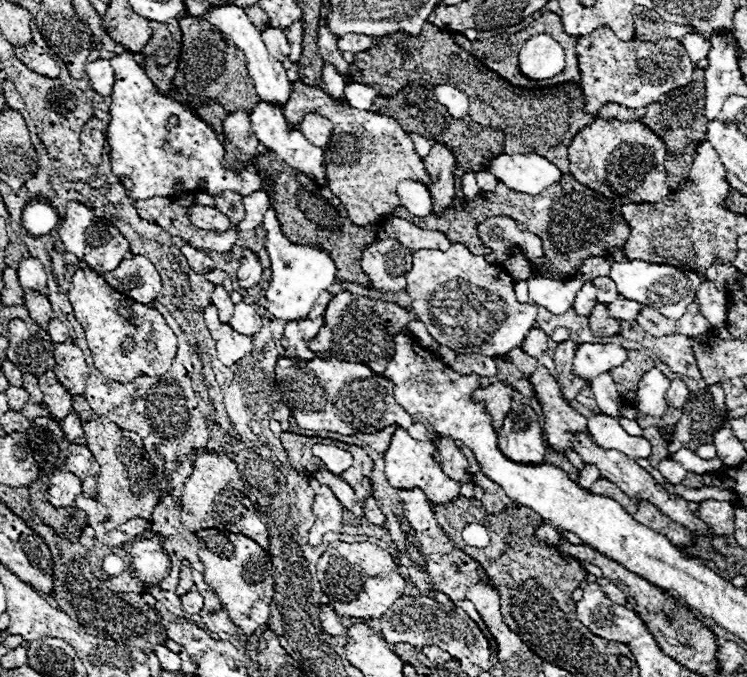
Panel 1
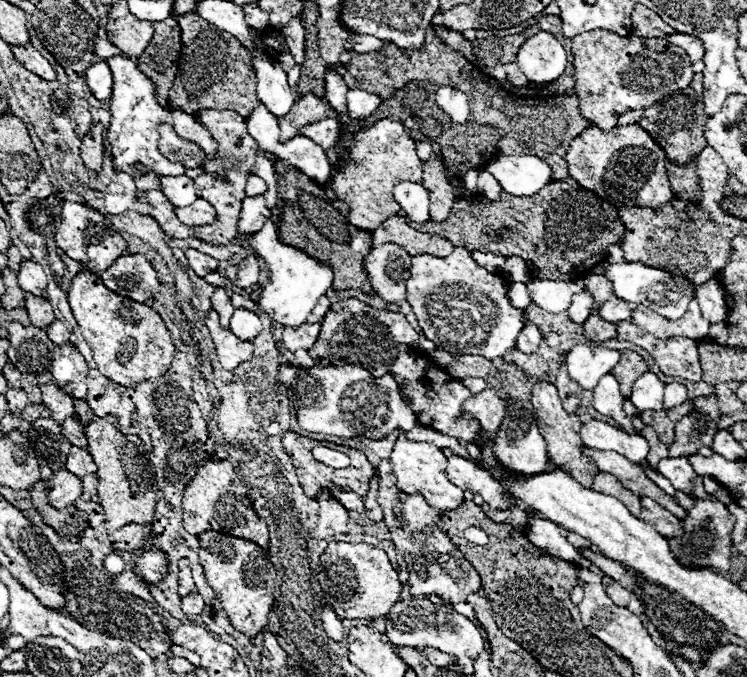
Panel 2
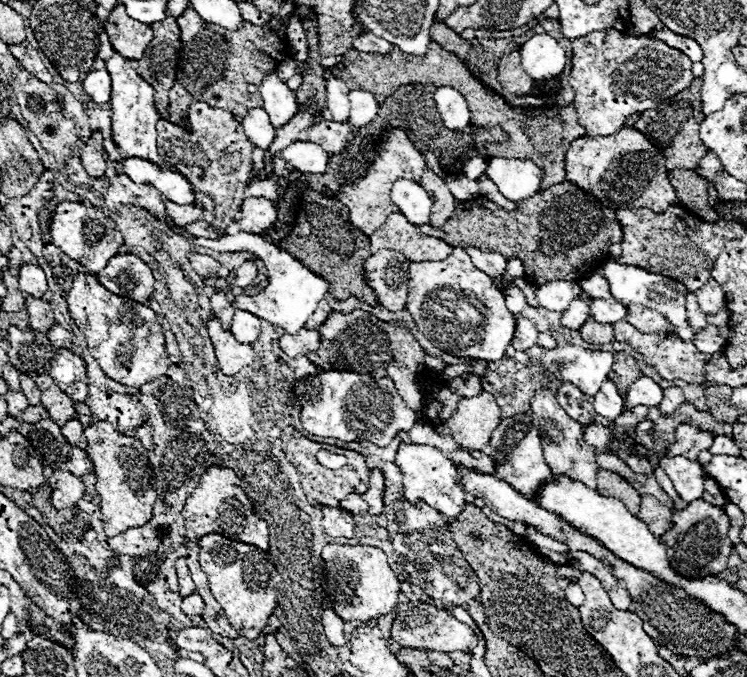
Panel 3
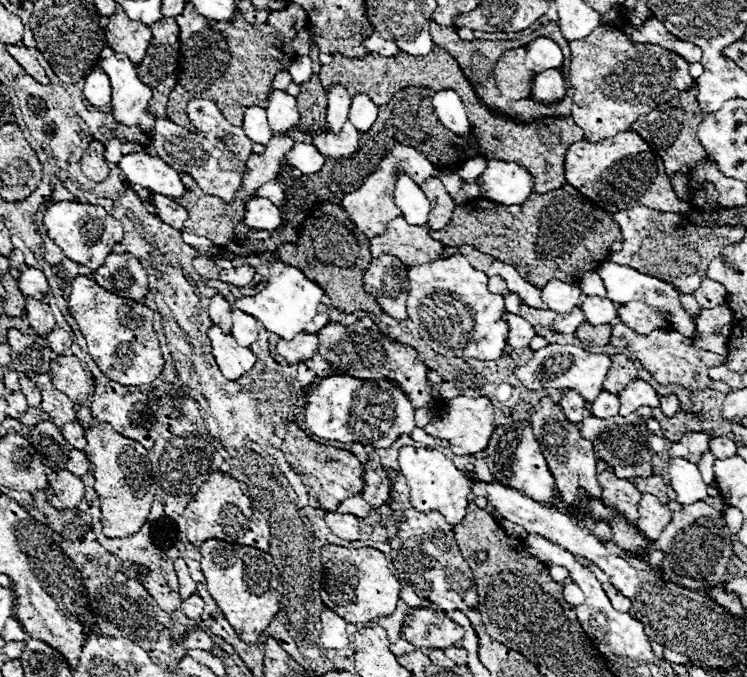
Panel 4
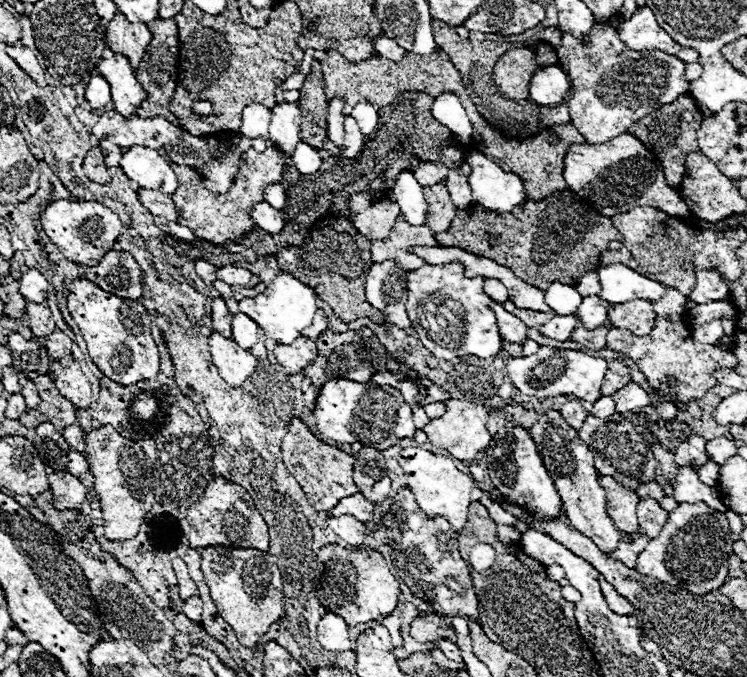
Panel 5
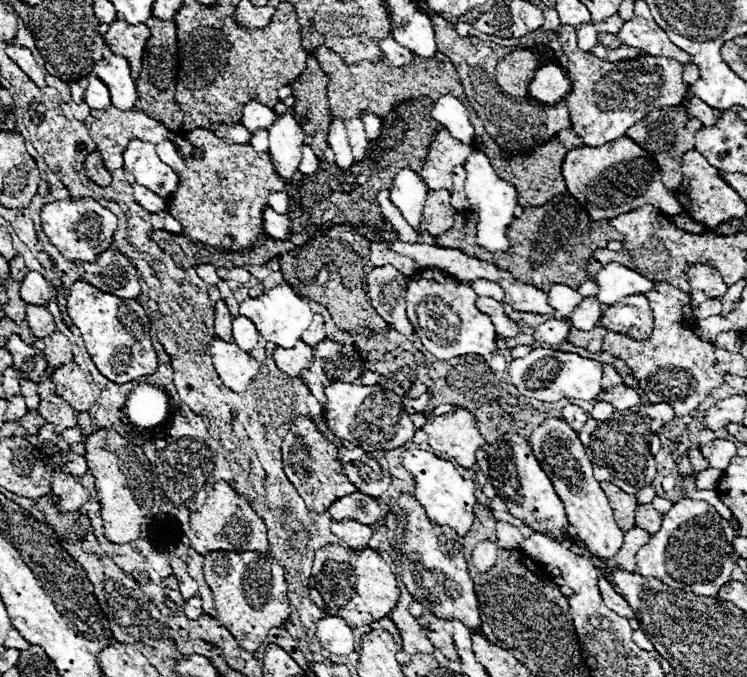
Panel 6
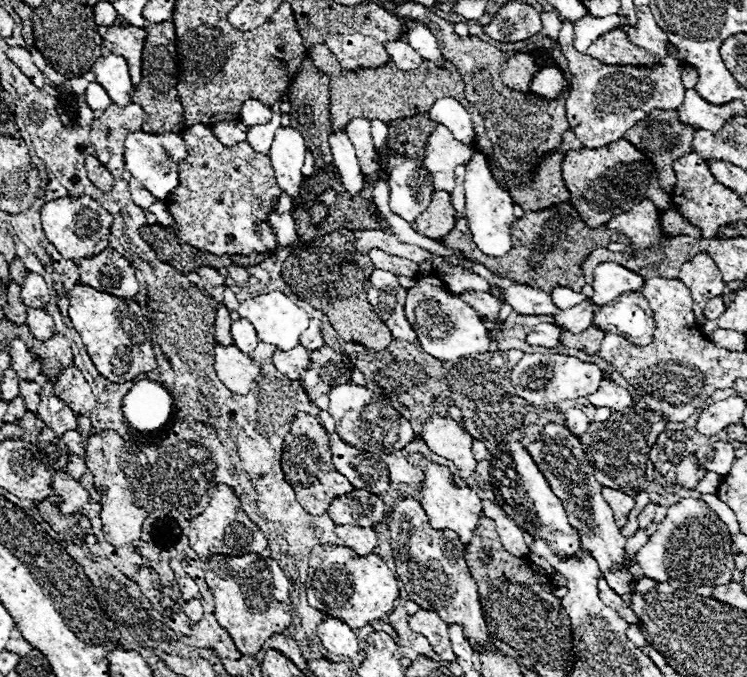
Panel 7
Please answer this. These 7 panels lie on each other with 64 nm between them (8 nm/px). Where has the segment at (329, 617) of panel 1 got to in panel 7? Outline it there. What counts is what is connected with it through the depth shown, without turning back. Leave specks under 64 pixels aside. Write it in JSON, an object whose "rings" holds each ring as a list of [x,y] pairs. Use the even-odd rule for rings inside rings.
{"rings":[[[328,618],[318,624],[318,638],[320,644],[338,656],[348,656],[354,658],[360,652],[360,640],[352,632],[350,626],[346,626],[338,618]]]}

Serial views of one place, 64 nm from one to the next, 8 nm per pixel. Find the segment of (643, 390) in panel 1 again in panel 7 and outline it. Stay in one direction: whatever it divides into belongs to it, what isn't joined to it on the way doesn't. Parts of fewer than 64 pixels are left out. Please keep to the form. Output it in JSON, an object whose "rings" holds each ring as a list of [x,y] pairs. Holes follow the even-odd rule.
{"rings":[[[602,380],[598,392],[594,392],[592,396],[588,396],[586,400],[588,400],[592,406],[596,406],[596,408],[604,406],[604,408],[610,408],[612,412],[614,412],[614,410],[618,412],[618,410],[622,410],[622,408],[632,406],[632,396],[630,396],[624,388],[616,386],[616,384],[610,382],[610,380]]]}

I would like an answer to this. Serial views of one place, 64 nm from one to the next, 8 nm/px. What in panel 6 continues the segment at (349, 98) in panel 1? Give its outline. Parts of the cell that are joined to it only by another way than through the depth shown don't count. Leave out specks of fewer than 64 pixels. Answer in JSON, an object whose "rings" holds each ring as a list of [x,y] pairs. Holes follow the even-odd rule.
{"rings":[[[364,114],[362,120],[364,120],[364,126],[366,126],[366,134],[372,140],[380,138],[380,134],[382,134],[382,120],[376,118],[376,116],[372,116],[372,114]]]}

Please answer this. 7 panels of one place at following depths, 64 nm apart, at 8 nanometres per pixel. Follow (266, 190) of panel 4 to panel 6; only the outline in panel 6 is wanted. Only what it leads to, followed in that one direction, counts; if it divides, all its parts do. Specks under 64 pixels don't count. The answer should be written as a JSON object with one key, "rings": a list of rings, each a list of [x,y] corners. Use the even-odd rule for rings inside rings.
{"rings":[[[282,190],[282,192],[272,192],[268,196],[268,206],[272,206],[274,210],[280,210],[280,212],[288,212],[288,194]]]}

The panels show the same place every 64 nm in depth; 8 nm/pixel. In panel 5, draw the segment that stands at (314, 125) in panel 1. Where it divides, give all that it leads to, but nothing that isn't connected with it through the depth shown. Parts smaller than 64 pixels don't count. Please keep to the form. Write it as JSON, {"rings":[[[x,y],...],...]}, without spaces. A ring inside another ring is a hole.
{"rings":[[[346,116],[346,122],[344,122],[344,130],[346,130],[346,136],[344,136],[344,146],[346,146],[346,154],[348,158],[356,158],[362,148],[364,148],[364,134],[360,132],[356,120],[352,116]]]}

